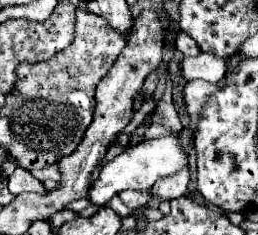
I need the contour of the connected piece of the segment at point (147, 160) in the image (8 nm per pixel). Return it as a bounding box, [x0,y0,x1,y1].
[88,135,188,207]

